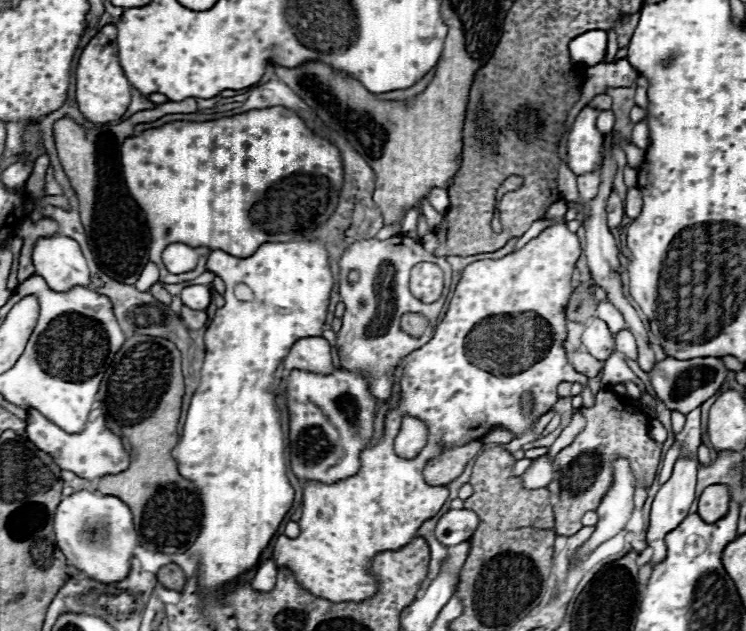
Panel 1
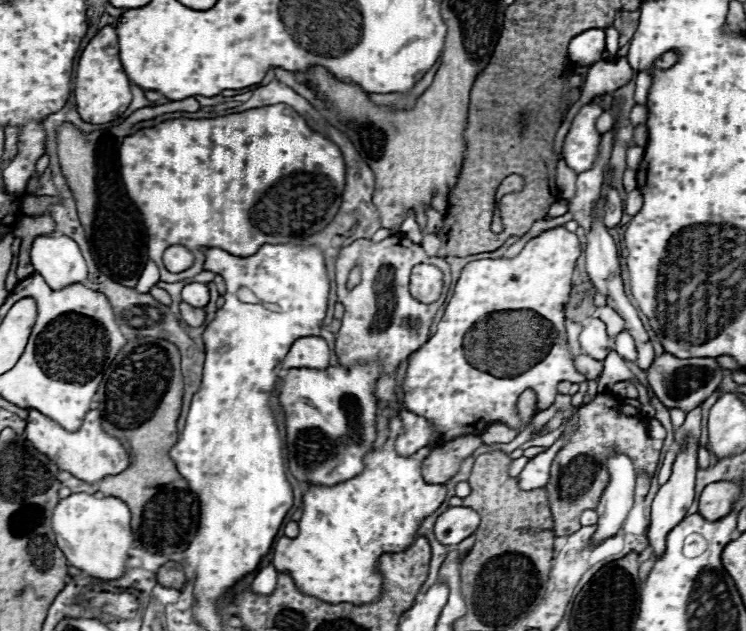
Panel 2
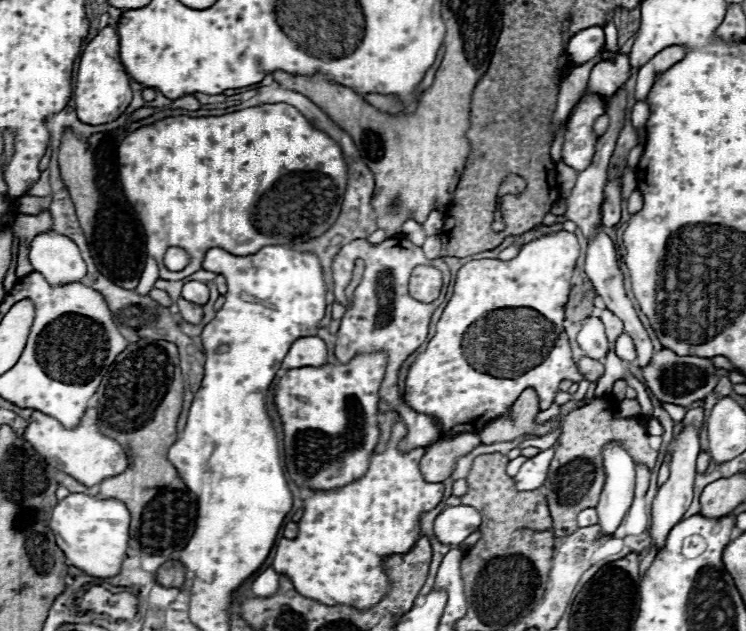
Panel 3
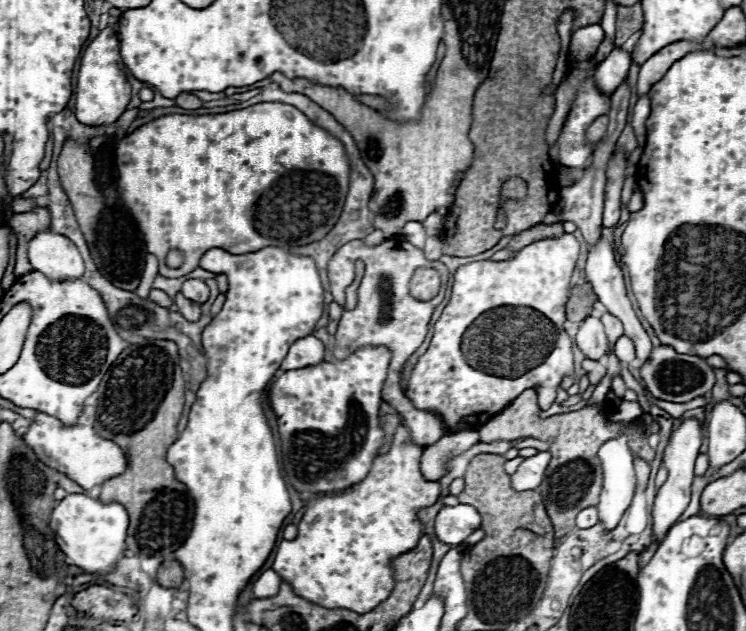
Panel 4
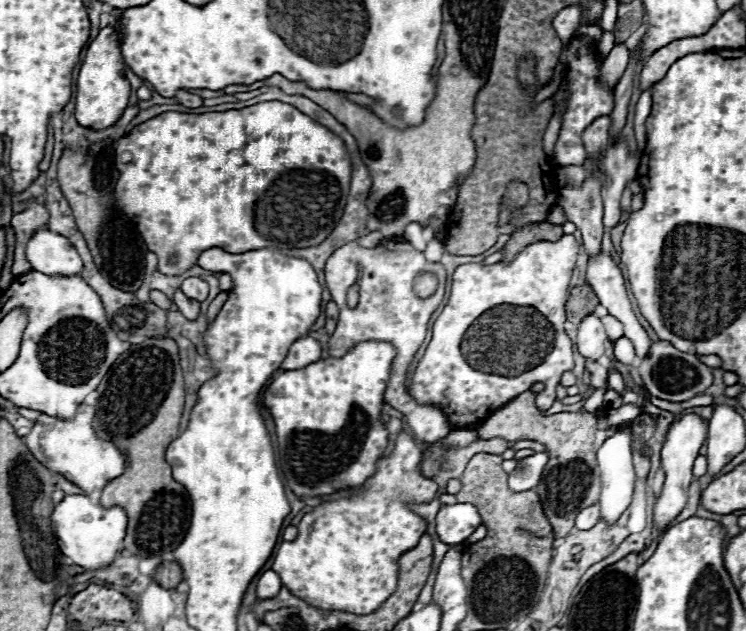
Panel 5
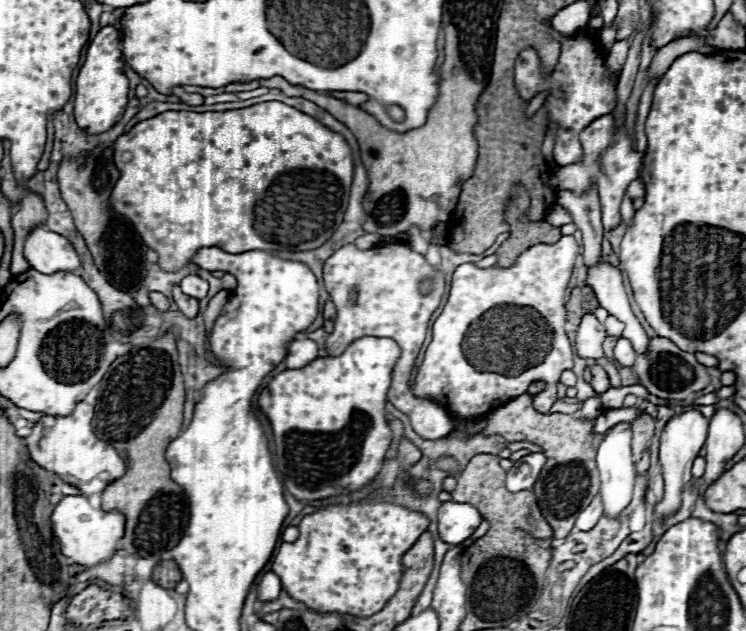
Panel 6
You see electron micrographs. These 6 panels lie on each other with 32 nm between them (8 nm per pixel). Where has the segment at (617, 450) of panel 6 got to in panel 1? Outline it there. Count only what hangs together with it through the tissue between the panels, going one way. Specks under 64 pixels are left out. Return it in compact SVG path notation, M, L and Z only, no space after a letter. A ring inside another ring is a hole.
M616 458L612 462L614 470L614 482L606 496L602 498L598 512L598 524L594 534L588 538L588 542L578 550L578 556L594 552L602 542L610 540L618 532L624 530L630 512L634 508L634 476L630 470L630 464L626 458Z

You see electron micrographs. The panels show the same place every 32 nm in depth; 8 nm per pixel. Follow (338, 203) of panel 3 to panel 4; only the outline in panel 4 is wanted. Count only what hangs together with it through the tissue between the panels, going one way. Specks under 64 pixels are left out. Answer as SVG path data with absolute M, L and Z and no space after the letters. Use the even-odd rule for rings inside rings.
M262 102L262 104L254 104L244 110L234 110L234 112L226 112L226 114L202 114L202 116L166 114L166 116L160 116L148 124L142 124L140 128L136 128L132 134L128 134L126 138L122 138L118 142L116 166L120 172L120 178L118 178L120 202L130 212L130 216L138 222L138 228L144 234L148 252L156 254L156 258L160 262L160 274L166 278L180 278L180 276L192 272L208 248L224 248L226 252L232 252L232 254L246 254L246 252L256 252L266 246L286 246L288 244L294 248L294 246L306 246L306 244L318 242L338 222L342 208L344 208L346 194L348 194L348 158L346 158L346 152L344 152L344 146L340 144L340 140L334 138L332 134L328 134L324 128L310 122L294 106L282 104L282 102ZM170 248L180 250L184 256L182 266L176 270L166 266L166 254L170 252Z

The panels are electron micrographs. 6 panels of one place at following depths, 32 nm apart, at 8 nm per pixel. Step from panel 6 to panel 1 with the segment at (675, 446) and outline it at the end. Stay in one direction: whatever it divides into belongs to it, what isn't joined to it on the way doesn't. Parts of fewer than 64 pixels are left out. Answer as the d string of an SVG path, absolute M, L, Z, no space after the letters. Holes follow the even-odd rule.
M680 456L674 464L674 470L672 470L672 476L666 484L662 484L662 488L658 490L654 502L652 502L652 512L650 512L650 528L648 528L648 546L654 550L654 556L652 556L652 566L662 562L664 556L666 556L666 544L664 544L664 536L674 530L686 516L688 516L688 508L694 500L694 486L696 486L696 470L698 470L698 464L694 458L690 456Z

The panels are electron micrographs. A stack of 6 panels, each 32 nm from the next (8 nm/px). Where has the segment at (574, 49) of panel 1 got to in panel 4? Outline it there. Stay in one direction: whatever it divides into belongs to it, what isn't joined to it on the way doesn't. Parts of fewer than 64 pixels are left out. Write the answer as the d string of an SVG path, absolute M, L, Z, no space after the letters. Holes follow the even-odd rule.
M598 24L578 28L572 34L572 42L570 42L572 56L576 60L584 60L584 58L594 56L596 50L598 50L598 44L602 42L602 38L604 38L604 30Z

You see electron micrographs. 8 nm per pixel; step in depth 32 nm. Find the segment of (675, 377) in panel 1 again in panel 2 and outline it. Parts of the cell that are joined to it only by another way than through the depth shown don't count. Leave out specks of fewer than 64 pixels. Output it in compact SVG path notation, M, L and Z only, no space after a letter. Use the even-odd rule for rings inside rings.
M662 352L646 370L646 378L654 396L664 406L674 406L690 412L692 408L700 406L710 394L714 394L722 380L722 368L716 364L714 358L676 358L670 352Z

